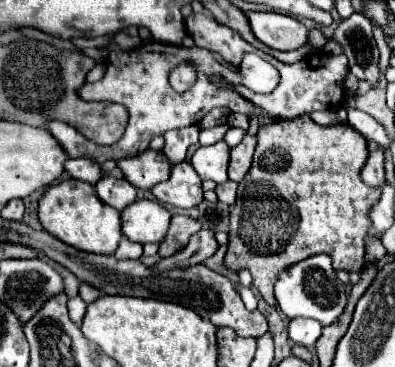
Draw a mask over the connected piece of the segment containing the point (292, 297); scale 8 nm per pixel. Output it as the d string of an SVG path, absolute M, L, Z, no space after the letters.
M325 253L303 259L303 261L291 265L287 271L283 271L275 285L275 297L277 297L279 309L289 319L311 317L311 319L319 321L323 327L335 323L347 305L345 285L337 279L337 273L331 265L331 257Z

